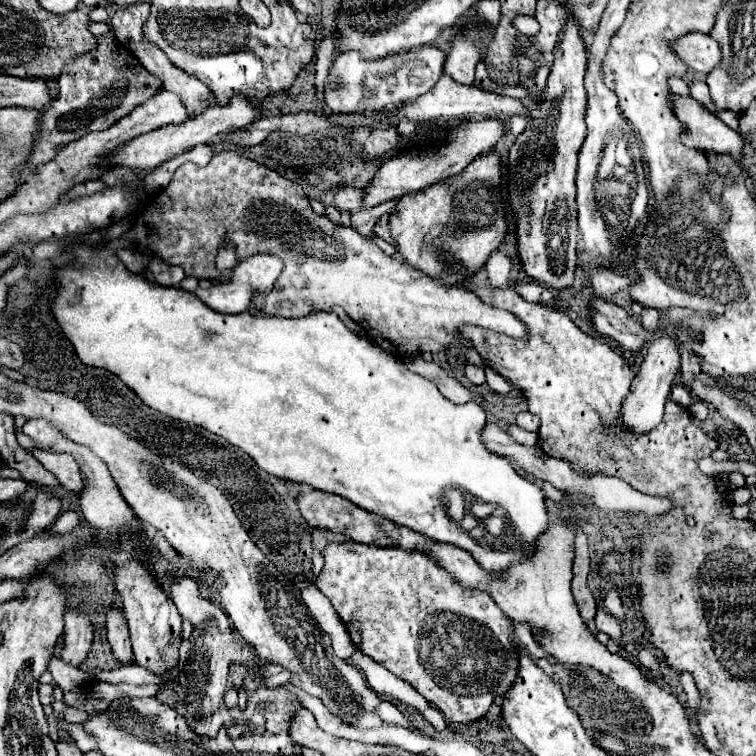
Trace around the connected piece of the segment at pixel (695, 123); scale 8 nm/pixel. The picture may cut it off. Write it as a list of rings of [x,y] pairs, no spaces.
[[[673,94],[673,112],[679,116],[683,124],[683,144],[697,150],[715,150],[719,154],[729,152],[739,162],[743,160],[741,154],[741,136],[739,132],[731,130],[725,122],[713,116],[707,108],[703,108],[695,98],[683,98]]]

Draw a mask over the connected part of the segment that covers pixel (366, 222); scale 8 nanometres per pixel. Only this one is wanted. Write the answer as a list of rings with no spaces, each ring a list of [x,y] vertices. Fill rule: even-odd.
[[[389,200],[389,202],[383,202],[383,204],[379,204],[379,206],[375,206],[375,208],[363,208],[363,210],[359,210],[359,212],[353,212],[353,216],[351,216],[353,228],[359,230],[361,236],[371,234],[375,222],[377,222],[383,214],[389,214],[389,212],[395,208],[395,204],[397,204],[397,200],[393,200],[393,202]]]

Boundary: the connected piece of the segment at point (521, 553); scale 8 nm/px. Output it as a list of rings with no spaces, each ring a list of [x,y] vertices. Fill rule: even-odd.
[[[117,238],[117,240],[109,240],[105,242],[105,246],[95,248],[89,244],[73,244],[67,250],[71,250],[75,254],[75,258],[65,264],[55,268],[55,278],[53,278],[53,286],[57,288],[55,298],[51,302],[51,312],[53,318],[57,320],[57,324],[61,326],[63,334],[69,338],[69,342],[75,346],[75,352],[79,356],[79,360],[85,366],[93,366],[93,368],[103,368],[109,370],[111,374],[119,376],[119,380],[123,380],[125,386],[129,386],[149,408],[167,414],[175,420],[187,422],[187,424],[195,424],[201,426],[221,438],[225,438],[227,442],[231,442],[233,446],[241,448],[243,452],[247,452],[261,470],[281,478],[281,480],[289,480],[289,482],[297,482],[297,484],[309,484],[315,490],[323,490],[323,492],[333,492],[339,494],[351,502],[355,502],[357,506],[375,512],[383,518],[389,518],[391,522],[399,524],[399,526],[407,526],[419,534],[425,534],[437,542],[445,542],[445,544],[453,544],[459,546],[467,552],[473,554],[473,558],[489,572],[501,572],[505,568],[509,568],[511,564],[519,562],[521,558],[527,558],[531,548],[535,546],[535,540],[541,532],[547,530],[547,510],[545,510],[545,502],[543,502],[543,492],[527,482],[525,478],[521,478],[509,464],[509,460],[491,454],[483,442],[481,442],[481,430],[487,422],[485,418],[485,410],[477,404],[477,402],[467,402],[467,404],[451,404],[445,396],[441,396],[441,392],[437,390],[437,386],[433,382],[429,382],[427,378],[421,378],[419,374],[409,372],[401,360],[397,360],[395,356],[387,354],[383,348],[379,348],[377,344],[355,336],[339,318],[335,312],[311,312],[309,316],[303,318],[277,318],[277,316],[251,316],[249,312],[243,314],[221,314],[215,312],[211,308],[207,308],[207,304],[199,302],[197,296],[193,292],[185,292],[181,288],[175,286],[159,286],[147,280],[147,276],[143,274],[133,274],[129,272],[123,262],[117,258],[117,250],[121,248],[133,248],[131,240],[127,238]],[[447,488],[459,488],[465,492],[471,492],[473,498],[481,500],[481,502],[489,502],[489,504],[499,504],[505,508],[509,522],[513,524],[513,536],[505,536],[499,538],[499,548],[497,550],[485,550],[481,548],[469,534],[461,534],[463,530],[459,528],[457,532],[457,522],[453,522],[445,510],[443,504],[443,492]]]

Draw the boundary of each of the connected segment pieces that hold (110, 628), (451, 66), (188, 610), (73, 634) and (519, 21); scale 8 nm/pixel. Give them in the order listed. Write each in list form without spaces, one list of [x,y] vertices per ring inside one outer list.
[[[111,606],[107,610],[107,642],[111,644],[113,654],[117,656],[117,660],[123,662],[123,664],[129,664],[129,660],[133,656],[129,630],[127,630],[123,610],[117,608],[117,606]]]
[[[465,34],[453,42],[453,48],[447,54],[443,64],[443,74],[451,76],[459,84],[473,84],[475,64],[481,60],[481,50],[473,44],[471,34]]]
[[[175,576],[171,578],[171,598],[179,610],[179,614],[187,620],[191,620],[191,624],[199,624],[201,620],[207,618],[207,614],[211,614],[215,618],[215,624],[225,632],[231,624],[231,620],[221,612],[219,606],[215,606],[209,600],[203,600],[197,592],[197,580],[189,578],[189,576]]]
[[[73,608],[65,612],[65,646],[61,658],[71,664],[79,666],[93,642],[93,624],[85,612]]]
[[[517,16],[513,20],[513,26],[519,34],[523,34],[527,38],[535,38],[539,32],[539,22],[533,16]]]

